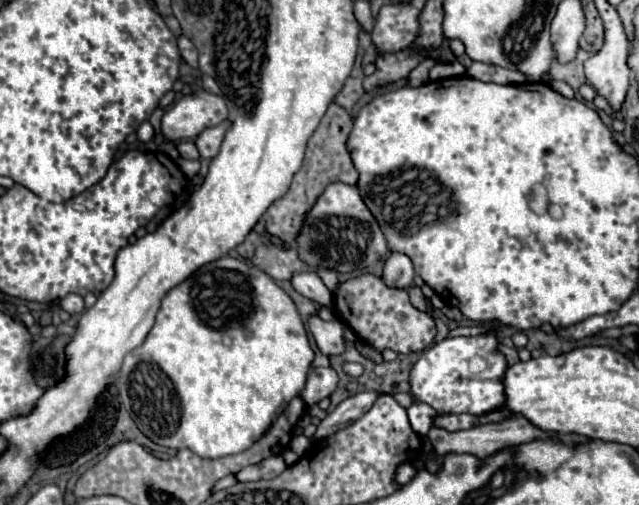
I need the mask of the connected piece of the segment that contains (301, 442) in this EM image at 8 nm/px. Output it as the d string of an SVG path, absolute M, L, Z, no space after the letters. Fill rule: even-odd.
M294 435L290 443L290 448L300 457L303 457L303 455L306 454L305 452L307 452L307 449L311 449L311 447L312 443L304 435Z

